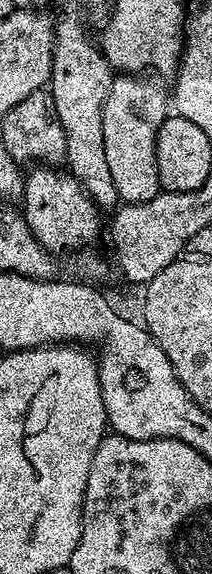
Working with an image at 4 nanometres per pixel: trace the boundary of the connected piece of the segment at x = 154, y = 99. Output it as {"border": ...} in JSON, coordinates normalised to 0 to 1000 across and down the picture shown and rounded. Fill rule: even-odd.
{"border":[[[571,127],[547,132],[505,162],[505,176],[486,183],[486,260],[505,265],[505,289],[524,294],[524,310],[542,315],[542,329],[561,329],[575,355],[689,354],[759,338],[769,328],[750,315],[750,294],[731,280],[731,253],[741,233],[807,193],[807,172],[722,138],[651,134],[627,127]]]}

